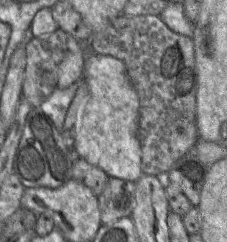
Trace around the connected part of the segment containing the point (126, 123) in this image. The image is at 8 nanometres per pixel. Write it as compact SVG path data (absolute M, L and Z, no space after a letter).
M88 53L84 64L82 81L84 81L87 85L87 94L83 98L77 113L74 134L74 149L77 151L80 158L83 158L89 164L100 168L109 177L115 177L133 183L137 182L139 178L143 175L141 171L141 145L139 140L139 97L130 81L125 64L121 60L108 55Z

